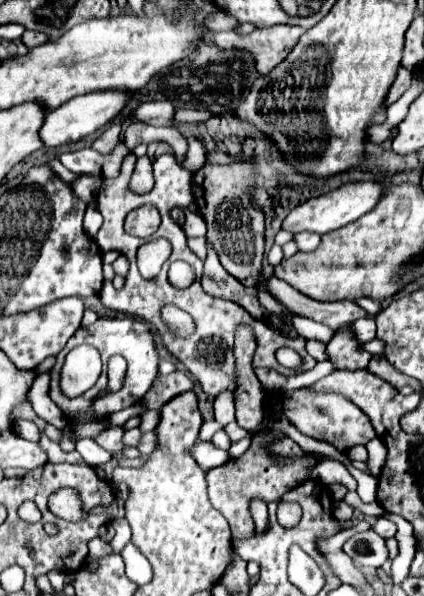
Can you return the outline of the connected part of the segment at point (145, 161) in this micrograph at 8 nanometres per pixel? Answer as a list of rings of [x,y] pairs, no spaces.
[[[147,156],[139,158],[135,164],[135,172],[131,176],[131,190],[137,194],[145,194],[153,188],[153,168]]]

